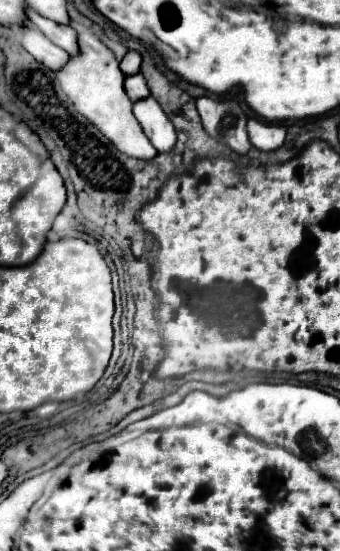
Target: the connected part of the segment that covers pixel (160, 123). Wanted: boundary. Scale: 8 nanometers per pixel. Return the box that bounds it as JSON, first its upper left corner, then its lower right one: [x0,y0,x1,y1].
[134,96,176,154]

